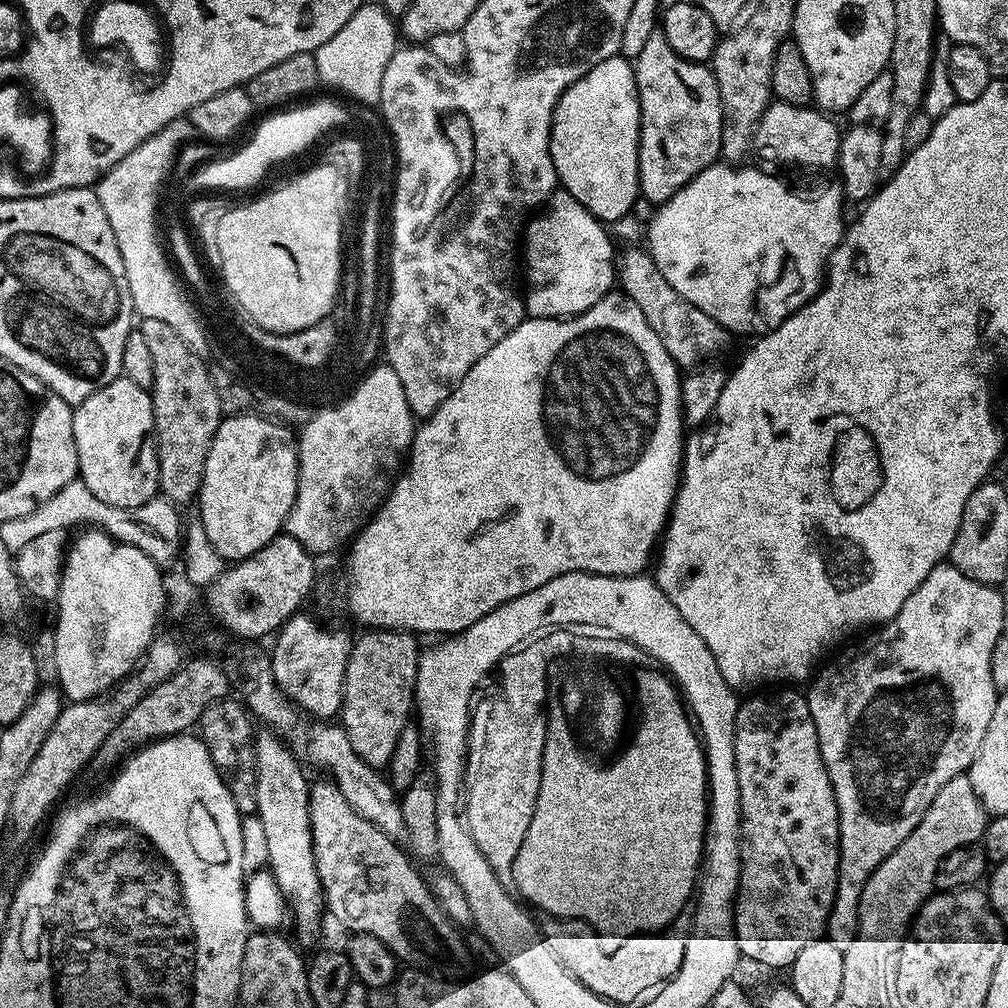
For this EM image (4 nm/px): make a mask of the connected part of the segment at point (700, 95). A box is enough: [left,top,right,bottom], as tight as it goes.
[634,56,722,206]

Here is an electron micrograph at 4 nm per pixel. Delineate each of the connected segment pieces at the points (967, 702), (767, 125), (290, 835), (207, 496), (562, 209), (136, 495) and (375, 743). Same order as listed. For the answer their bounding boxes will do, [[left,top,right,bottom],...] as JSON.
[[806,563,1005,951],[751,100,842,168],[255,730,326,940],[198,414,298,562],[522,190,617,320],[72,374,160,507],[338,628,422,770]]

